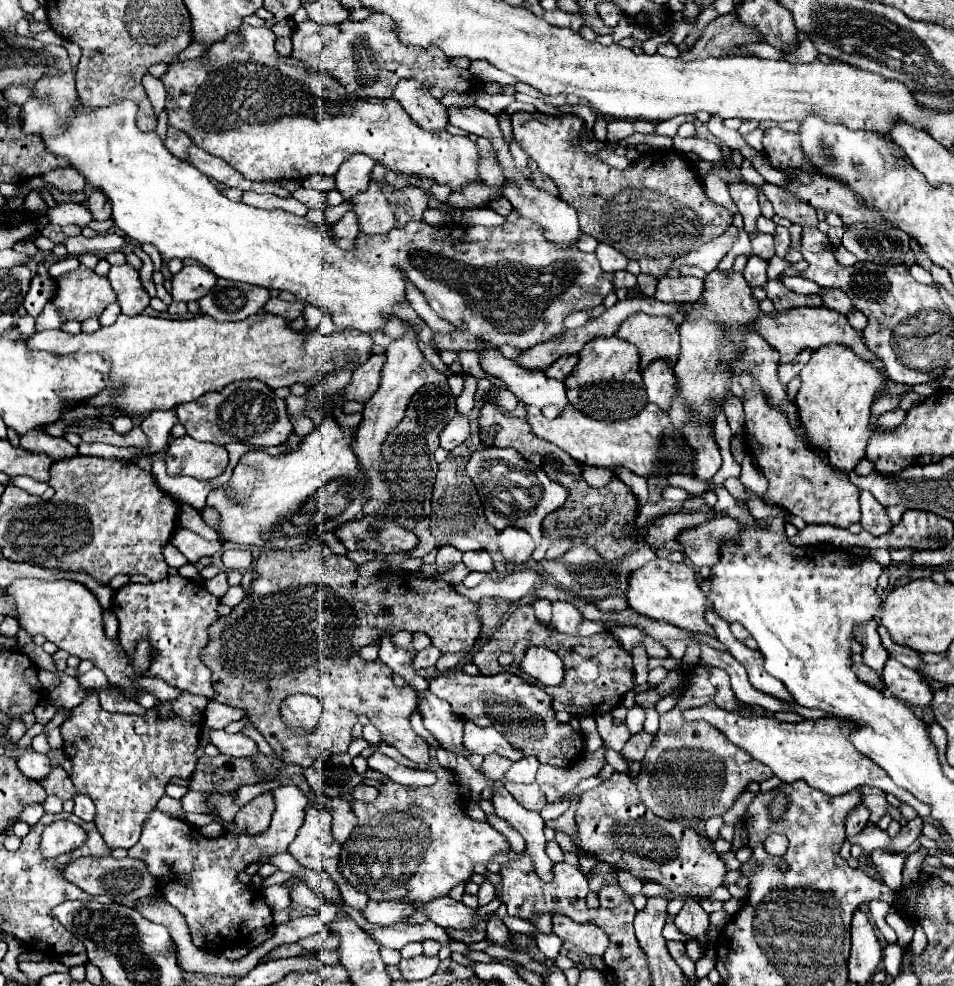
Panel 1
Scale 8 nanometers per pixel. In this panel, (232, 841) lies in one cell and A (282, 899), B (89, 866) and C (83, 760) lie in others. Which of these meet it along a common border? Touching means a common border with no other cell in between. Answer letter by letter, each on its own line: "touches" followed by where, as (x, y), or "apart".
A: touches (265, 902)
B: touches (146, 869)
C: touches (141, 830)

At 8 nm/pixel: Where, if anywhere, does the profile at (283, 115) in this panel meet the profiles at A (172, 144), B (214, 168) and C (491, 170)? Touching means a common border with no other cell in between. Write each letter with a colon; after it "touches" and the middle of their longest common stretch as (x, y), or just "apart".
A: touches (183, 133)
B: touches (232, 166)
C: touches (477, 161)

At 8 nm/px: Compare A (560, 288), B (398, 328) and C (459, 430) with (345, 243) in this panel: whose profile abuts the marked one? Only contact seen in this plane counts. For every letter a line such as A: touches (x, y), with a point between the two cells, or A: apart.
A: touches (341, 247)
B: apart
C: apart

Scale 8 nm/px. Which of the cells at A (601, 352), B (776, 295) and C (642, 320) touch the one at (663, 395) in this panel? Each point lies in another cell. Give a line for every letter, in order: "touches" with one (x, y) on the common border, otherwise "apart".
A: touches (644, 386)
B: apart
C: touches (658, 361)

